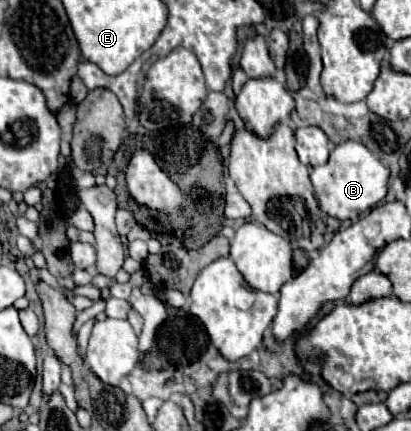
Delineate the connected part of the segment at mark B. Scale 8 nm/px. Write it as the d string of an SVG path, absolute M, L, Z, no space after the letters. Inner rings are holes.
M344 141L336 145L336 149L330 153L328 163L322 167L314 167L310 173L312 185L318 193L320 209L340 221L356 221L360 213L378 205L386 197L388 177L388 167L384 167L362 143L356 141Z

